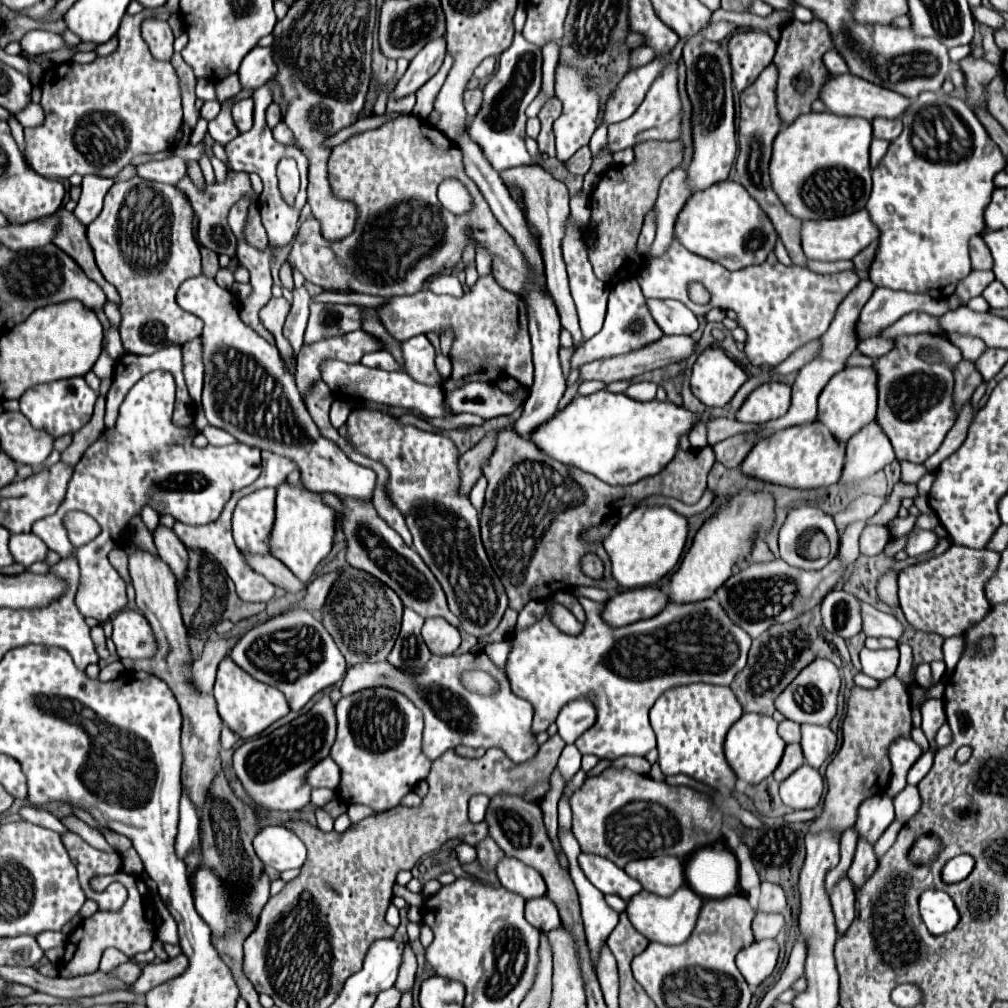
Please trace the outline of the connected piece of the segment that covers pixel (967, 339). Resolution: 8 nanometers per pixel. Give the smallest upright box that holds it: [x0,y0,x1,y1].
[949,334,985,362]

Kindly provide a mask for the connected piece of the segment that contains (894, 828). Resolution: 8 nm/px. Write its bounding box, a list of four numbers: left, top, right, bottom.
[875,820,903,856]

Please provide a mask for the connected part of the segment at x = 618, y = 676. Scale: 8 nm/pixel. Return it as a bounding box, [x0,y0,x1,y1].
[507,598,751,760]

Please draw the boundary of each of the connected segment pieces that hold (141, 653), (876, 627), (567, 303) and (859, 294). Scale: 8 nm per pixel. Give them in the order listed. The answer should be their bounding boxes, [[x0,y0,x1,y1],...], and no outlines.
[[111,610,159,660],[861,602,903,640],[505,166,583,346],[753,280,875,438]]

